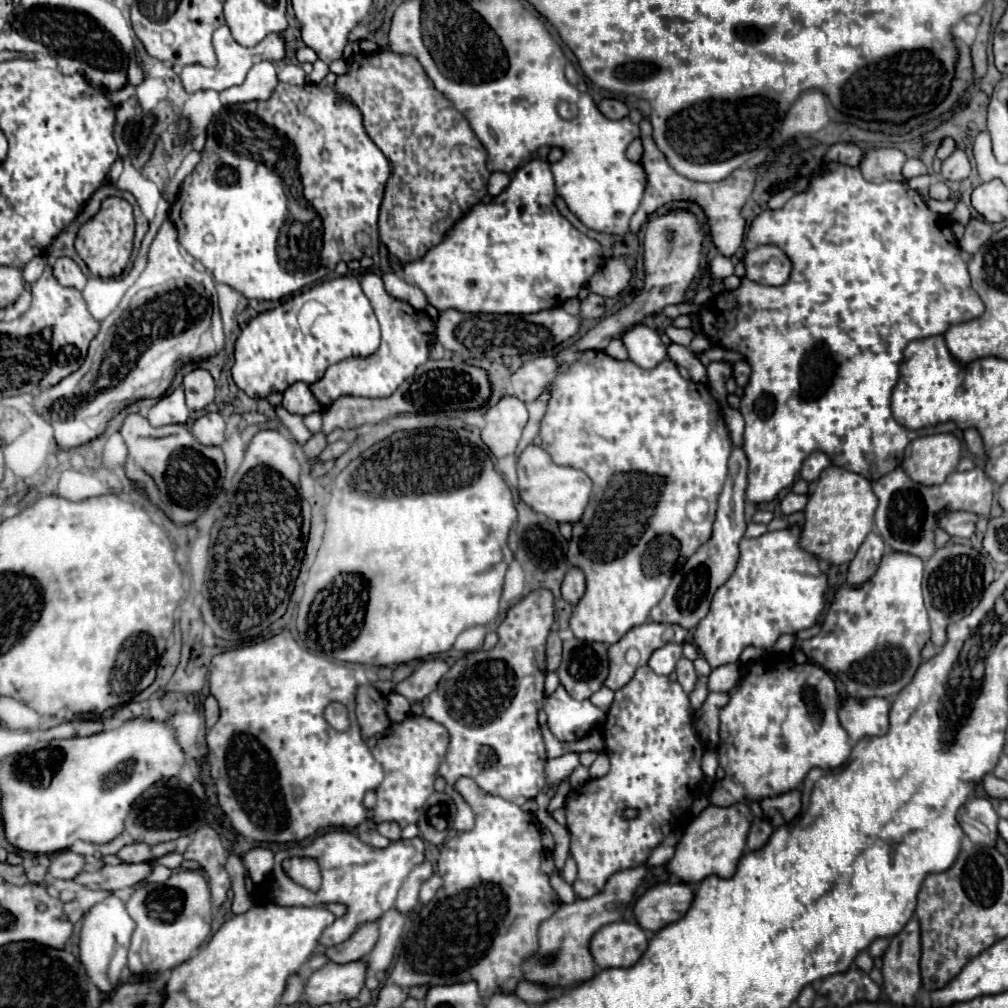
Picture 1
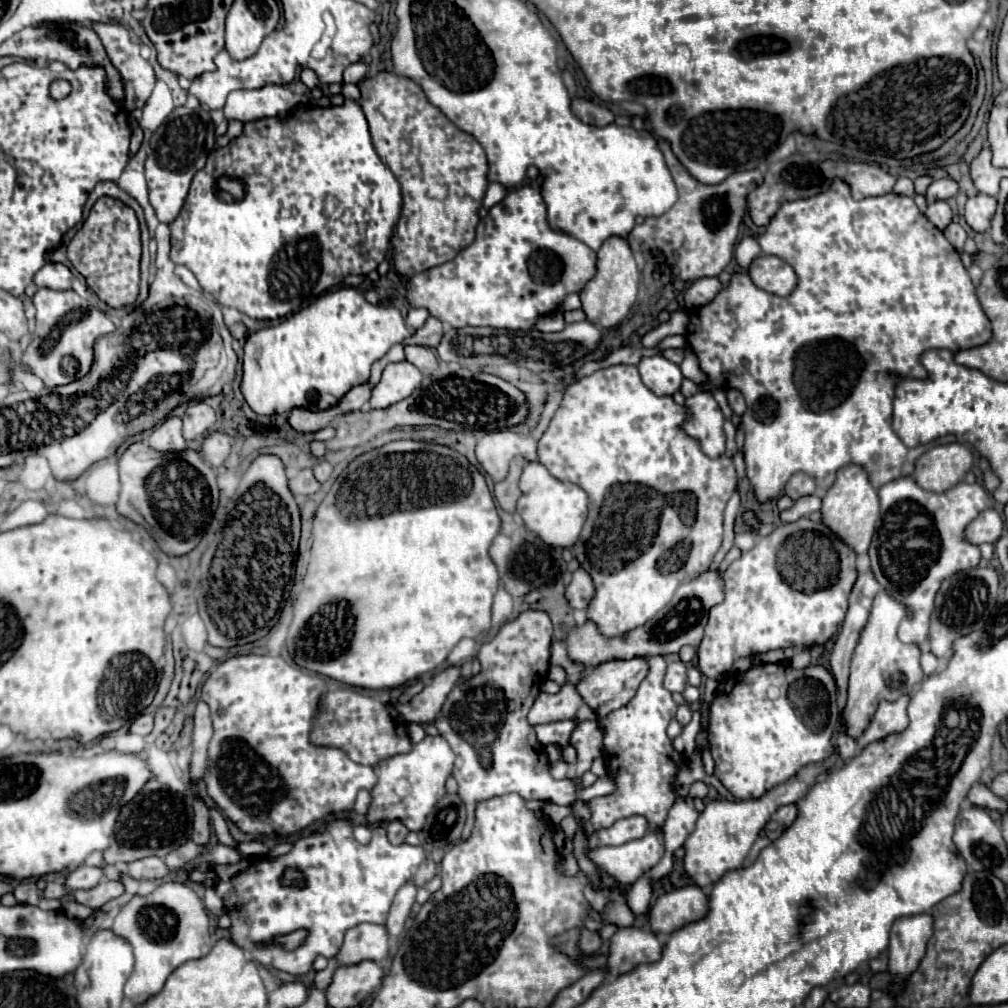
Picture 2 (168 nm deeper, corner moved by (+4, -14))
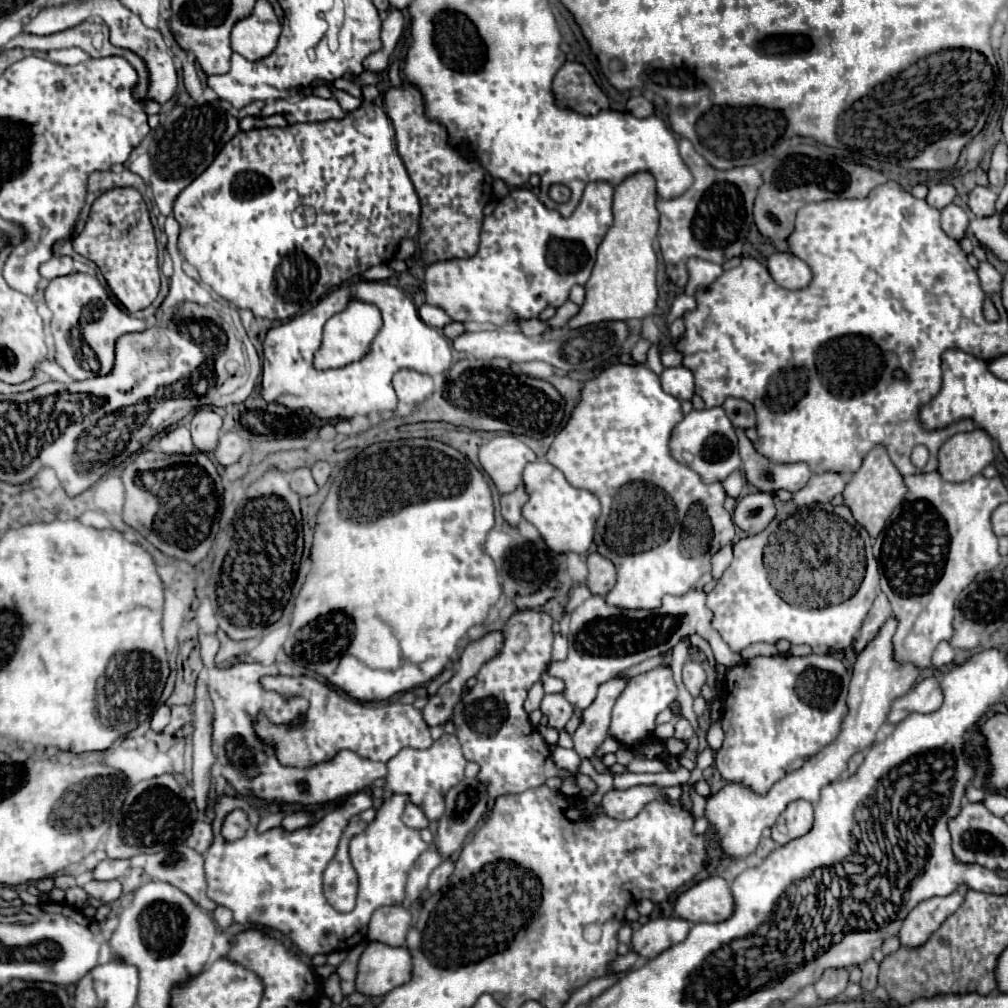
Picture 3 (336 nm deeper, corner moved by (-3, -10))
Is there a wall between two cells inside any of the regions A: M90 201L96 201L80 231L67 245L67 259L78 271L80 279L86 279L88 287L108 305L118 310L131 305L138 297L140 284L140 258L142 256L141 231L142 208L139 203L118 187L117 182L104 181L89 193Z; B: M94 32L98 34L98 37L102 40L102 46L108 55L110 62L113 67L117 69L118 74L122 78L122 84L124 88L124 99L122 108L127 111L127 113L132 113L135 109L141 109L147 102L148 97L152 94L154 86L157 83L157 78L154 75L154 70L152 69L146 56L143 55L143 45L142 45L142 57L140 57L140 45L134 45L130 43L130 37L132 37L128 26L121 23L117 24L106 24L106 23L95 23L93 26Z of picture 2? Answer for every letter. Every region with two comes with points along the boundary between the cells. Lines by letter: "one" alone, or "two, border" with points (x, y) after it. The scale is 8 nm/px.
A: two, border (95, 200), (105, 195), (121, 200), (133, 210), (138, 218)
B: one

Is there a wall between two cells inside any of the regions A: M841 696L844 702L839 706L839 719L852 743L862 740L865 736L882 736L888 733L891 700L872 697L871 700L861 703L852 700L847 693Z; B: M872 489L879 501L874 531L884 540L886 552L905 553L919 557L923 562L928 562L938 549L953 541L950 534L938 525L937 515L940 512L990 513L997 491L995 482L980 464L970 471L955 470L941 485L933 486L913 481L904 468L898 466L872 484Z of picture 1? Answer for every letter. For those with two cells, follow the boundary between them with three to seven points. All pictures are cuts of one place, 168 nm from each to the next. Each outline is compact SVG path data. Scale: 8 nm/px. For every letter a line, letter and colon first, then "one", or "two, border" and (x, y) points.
A: one
B: one

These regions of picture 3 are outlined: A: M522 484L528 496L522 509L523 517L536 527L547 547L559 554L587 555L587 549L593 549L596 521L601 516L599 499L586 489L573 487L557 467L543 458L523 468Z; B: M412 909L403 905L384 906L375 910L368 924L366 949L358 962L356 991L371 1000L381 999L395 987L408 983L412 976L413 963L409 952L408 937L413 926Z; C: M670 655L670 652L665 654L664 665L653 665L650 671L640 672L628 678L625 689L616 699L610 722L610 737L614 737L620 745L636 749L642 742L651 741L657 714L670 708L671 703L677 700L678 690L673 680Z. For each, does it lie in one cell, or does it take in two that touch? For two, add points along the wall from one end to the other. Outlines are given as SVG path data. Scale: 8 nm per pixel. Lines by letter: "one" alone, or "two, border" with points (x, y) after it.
A: one
B: two, border (367, 942), (376, 940), (391, 946), (406, 945)
C: one

